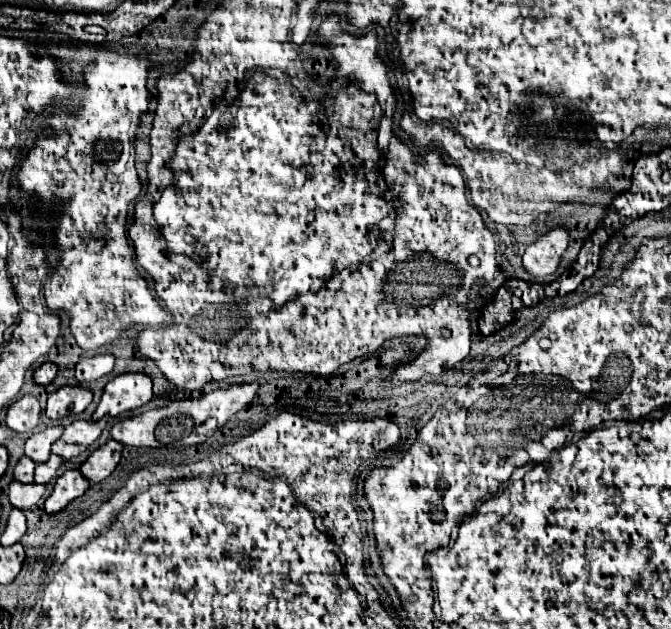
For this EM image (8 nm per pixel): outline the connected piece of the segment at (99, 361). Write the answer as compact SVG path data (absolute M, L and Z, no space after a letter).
M99 354L99 356L83 358L75 366L75 378L79 384L95 382L101 376L107 376L113 370L113 364L115 364L115 356L111 356L111 354Z

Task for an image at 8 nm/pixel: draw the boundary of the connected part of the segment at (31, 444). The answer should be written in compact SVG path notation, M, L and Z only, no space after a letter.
M51 426L51 428L45 428L45 430L37 432L37 434L33 434L25 442L25 456L29 456L31 460L35 460L37 464L47 462L49 454L51 454L51 444L55 440L59 440L61 434L63 434L61 426Z

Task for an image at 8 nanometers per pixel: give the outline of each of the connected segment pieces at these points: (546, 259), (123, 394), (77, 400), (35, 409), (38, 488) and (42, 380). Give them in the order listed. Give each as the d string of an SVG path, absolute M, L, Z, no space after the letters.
M553 228L537 242L533 242L523 254L523 268L533 276L553 274L567 250L569 234L563 228Z
M121 374L107 382L99 410L109 416L117 416L127 410L135 410L151 400L151 378L145 374Z
M63 386L47 398L47 418L57 420L65 416L79 416L93 400L91 390L83 386Z
M35 396L19 398L9 406L5 416L5 424L17 434L35 430L37 422L39 422L39 402Z
M13 480L7 488L9 502L13 504L13 508L19 508L19 510L33 508L43 494L45 494L45 486L41 484L21 484Z
M45 362L45 364L41 364L41 366L35 370L35 382L41 384L41 386L47 386L47 384L53 382L55 374L57 374L57 366L51 364L51 362Z

